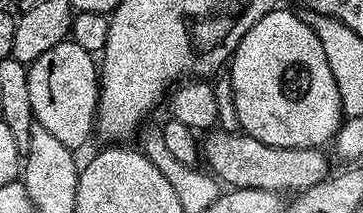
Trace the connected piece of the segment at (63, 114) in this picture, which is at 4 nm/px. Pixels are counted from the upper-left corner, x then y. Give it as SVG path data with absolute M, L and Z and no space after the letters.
M65 39L57 46L45 50L28 67L29 102L33 105L35 123L40 124L57 142L72 150L90 138L97 128L99 106L99 70L92 53L81 50L73 39Z

